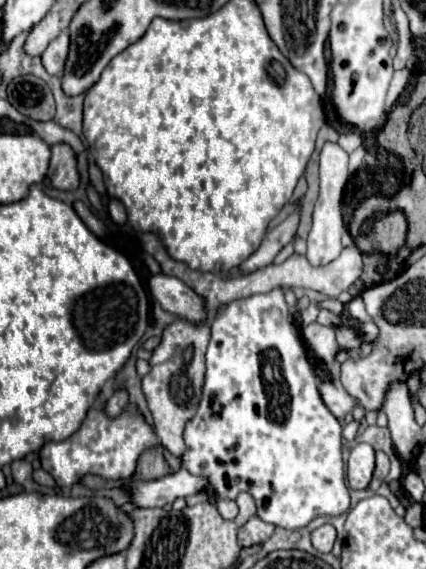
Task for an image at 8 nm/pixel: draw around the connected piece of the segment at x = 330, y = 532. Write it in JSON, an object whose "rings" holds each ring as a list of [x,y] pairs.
{"rings":[[[322,525],[312,533],[312,545],[320,553],[330,553],[336,541],[336,529],[332,525]]]}

